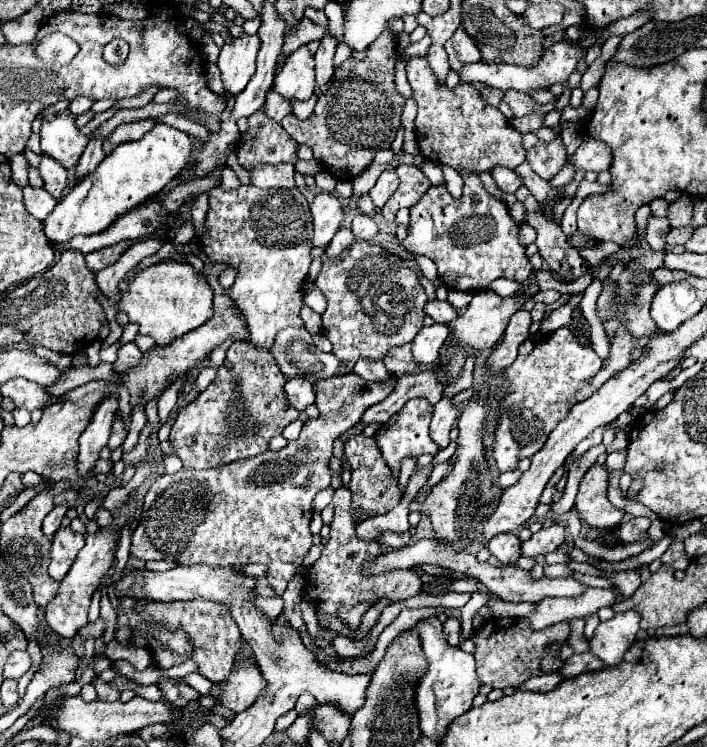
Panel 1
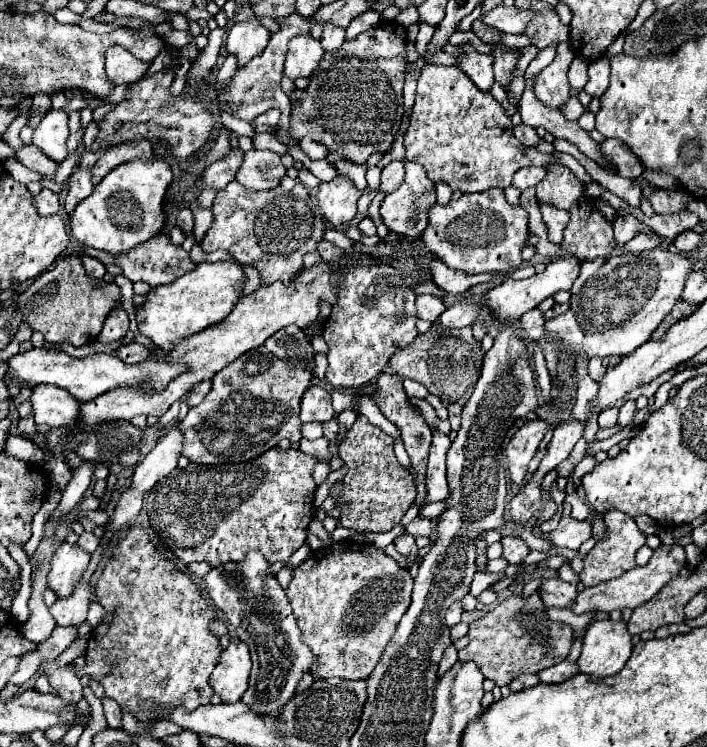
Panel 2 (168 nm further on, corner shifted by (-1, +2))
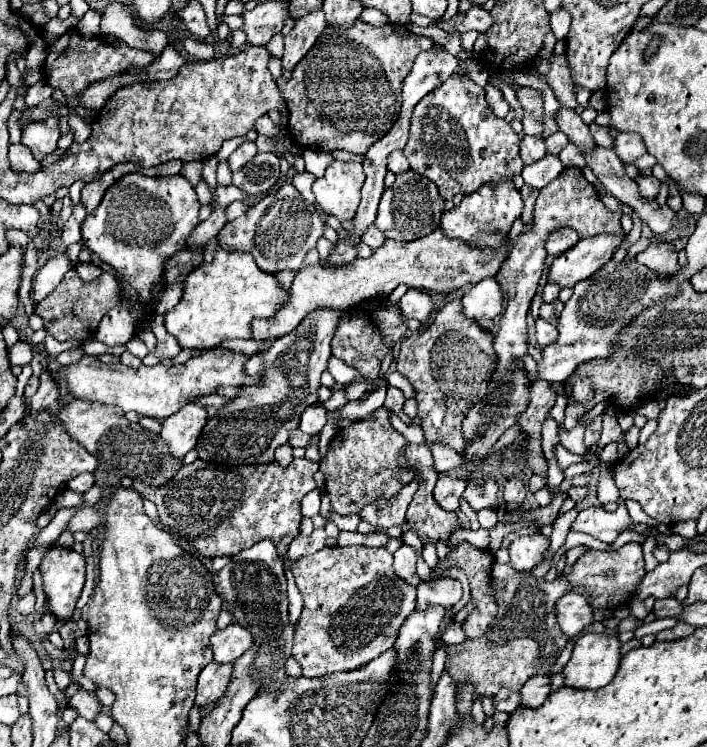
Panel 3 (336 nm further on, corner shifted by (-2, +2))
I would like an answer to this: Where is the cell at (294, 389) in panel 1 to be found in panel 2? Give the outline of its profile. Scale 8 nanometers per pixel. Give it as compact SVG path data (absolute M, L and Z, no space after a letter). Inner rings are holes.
M311 386L301 398L301 422L327 422L333 418L331 396L319 386Z

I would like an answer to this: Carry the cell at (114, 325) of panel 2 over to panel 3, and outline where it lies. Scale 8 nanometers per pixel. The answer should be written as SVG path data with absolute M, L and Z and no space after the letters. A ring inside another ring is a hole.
M134 172L134 174L122 176L104 192L104 198L98 204L98 208L92 214L88 214L86 220L82 222L82 244L86 248L90 248L94 254L98 254L102 262L106 262L118 270L118 274L120 274L118 280L122 282L122 292L124 292L124 298L128 300L128 304L106 312L106 316L102 318L102 322L96 330L96 340L100 340L108 346L120 346L134 338L134 332L136 332L134 328L136 328L138 318L152 314L154 298L156 298L156 294L160 294L164 290L162 288L164 258L172 256L180 246L186 246L186 238L198 224L198 208L200 208L200 204L198 204L192 184L180 174L144 176L140 172Z

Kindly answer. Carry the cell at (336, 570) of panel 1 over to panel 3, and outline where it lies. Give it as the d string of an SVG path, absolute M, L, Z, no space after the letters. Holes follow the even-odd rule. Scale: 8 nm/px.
M326 546L312 556L304 556L290 566L296 586L304 598L304 608L296 624L292 656L302 666L302 676L322 678L336 672L350 672L372 662L394 646L396 632L406 616L416 608L416 588L400 580L392 570L392 554L384 548L368 546Z

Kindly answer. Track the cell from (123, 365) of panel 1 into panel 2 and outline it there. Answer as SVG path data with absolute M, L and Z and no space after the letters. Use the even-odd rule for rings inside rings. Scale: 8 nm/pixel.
M129 344L129 346L121 346L119 350L117 350L117 356L125 362L125 364L141 364L141 362L145 362L147 358L149 358L149 350L145 350L143 346L139 346L139 344Z

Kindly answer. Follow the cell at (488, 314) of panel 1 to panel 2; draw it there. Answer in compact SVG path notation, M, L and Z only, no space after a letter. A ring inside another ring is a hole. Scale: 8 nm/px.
M563 256L563 258L557 258L557 260L551 260L545 268L545 272L541 274L535 274L533 278L527 278L527 280L507 280L499 286L495 286L493 290L489 290L483 298L483 302L487 304L487 308L495 314L495 318L501 322L501 324L511 324L515 322L519 316L523 316L527 310L533 310L539 306L539 302L543 302L545 298L553 296L555 292L559 290L571 290L575 278L579 276L579 270L581 270L581 260L577 256Z

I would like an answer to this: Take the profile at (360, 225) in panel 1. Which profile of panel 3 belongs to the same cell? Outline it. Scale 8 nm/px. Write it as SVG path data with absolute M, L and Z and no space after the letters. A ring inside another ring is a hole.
M372 224L372 226L368 226L368 230L362 234L362 240L374 250L374 248L378 248L378 246L384 242L384 234Z

